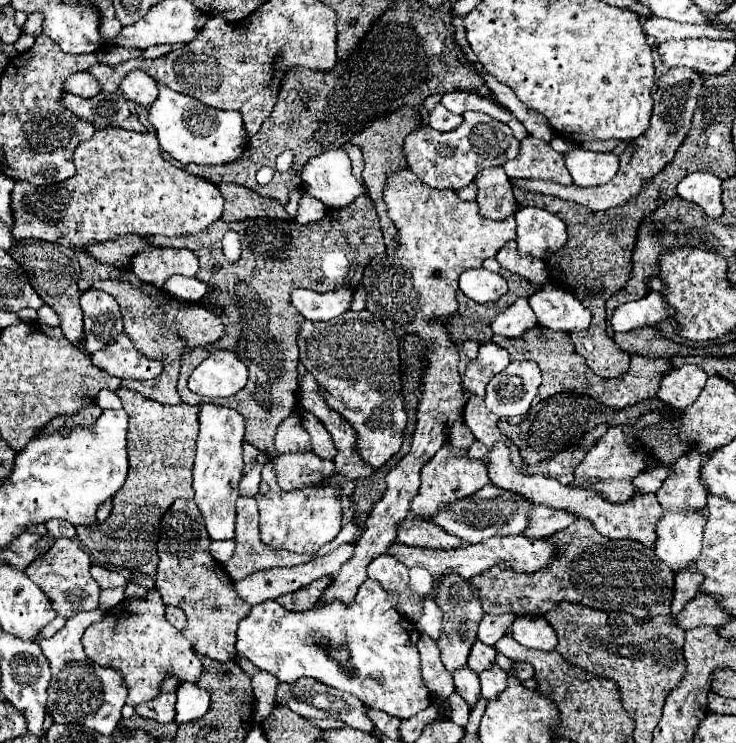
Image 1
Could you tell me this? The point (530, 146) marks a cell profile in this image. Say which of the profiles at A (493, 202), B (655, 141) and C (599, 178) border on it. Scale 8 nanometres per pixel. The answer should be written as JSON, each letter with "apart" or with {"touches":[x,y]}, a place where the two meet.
{"A":{"touches":[505,172]},"B":{"touches":[541,179]},"C":{"touches":[567,168]}}

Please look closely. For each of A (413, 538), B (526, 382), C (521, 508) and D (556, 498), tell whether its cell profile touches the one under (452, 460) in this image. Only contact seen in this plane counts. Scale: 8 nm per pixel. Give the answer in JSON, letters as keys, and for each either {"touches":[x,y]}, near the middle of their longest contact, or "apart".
{"A":{"touches":[420,517]},"B":"apart","C":{"touches":[459,500]},"D":{"touches":[488,475]}}

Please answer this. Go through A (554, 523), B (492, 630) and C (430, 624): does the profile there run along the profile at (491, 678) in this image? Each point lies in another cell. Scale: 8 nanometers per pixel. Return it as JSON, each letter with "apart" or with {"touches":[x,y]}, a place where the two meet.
{"A":"apart","B":"apart","C":"apart"}

